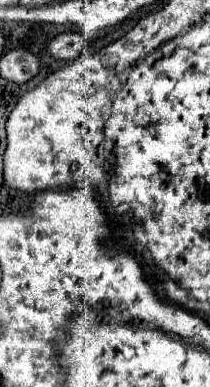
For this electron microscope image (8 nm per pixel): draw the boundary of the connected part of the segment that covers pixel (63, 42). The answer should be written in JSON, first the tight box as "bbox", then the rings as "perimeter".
{"bbox":[49,31,85,61],"perimeter":[[[69,31],[69,33],[61,33],[57,35],[51,43],[49,43],[49,53],[55,59],[65,59],[65,61],[73,61],[83,53],[85,47],[85,37],[83,33],[77,31]]]}

